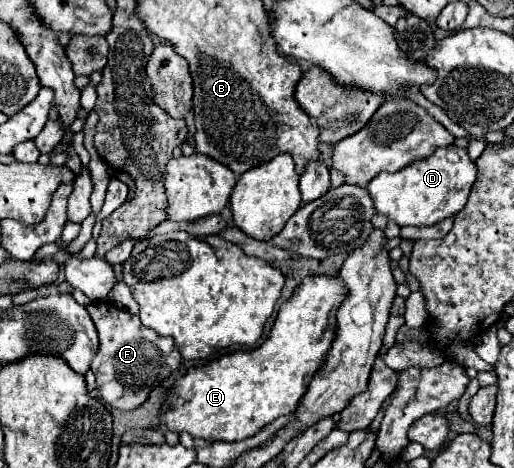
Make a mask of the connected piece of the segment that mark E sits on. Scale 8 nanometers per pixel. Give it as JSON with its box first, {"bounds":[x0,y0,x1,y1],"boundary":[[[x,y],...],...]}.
{"bounds":[161,274,347,442],"boundary":[[[317,274],[303,278],[301,284],[295,288],[293,296],[279,306],[271,334],[259,348],[225,354],[217,360],[211,360],[209,364],[191,368],[185,376],[177,380],[177,388],[173,388],[169,392],[169,398],[165,400],[165,414],[161,416],[161,422],[167,426],[167,430],[189,432],[193,438],[231,442],[255,436],[263,426],[271,424],[279,416],[293,414],[311,378],[327,360],[327,352],[337,334],[335,314],[345,298],[347,298],[347,288],[343,286],[343,280],[339,280],[337,276]]]}

